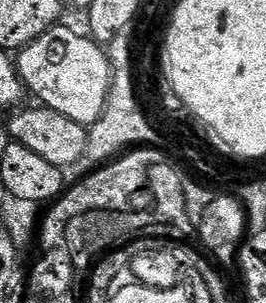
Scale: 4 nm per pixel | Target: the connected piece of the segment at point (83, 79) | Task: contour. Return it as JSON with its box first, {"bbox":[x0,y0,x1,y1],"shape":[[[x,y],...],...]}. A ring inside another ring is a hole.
{"bbox":[18,26,111,125],"shape":[[[63,26],[51,27],[18,52],[19,78],[23,80],[24,88],[39,98],[36,100],[42,106],[65,113],[65,117],[78,123],[90,125],[103,116],[111,92],[111,61],[108,52],[94,39]]]}

